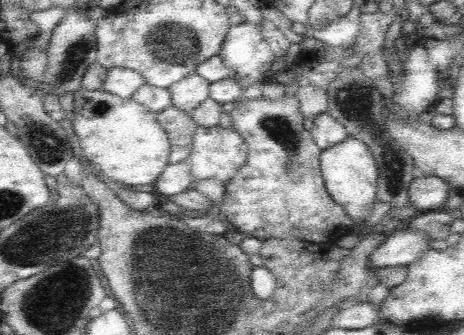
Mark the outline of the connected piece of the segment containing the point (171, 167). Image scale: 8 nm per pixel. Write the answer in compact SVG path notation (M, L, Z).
M177 162L174 164L168 163L154 183L156 187L154 193L166 196L166 198L160 198L166 200L175 194L190 189L194 182L192 182L192 173L190 173L188 162Z

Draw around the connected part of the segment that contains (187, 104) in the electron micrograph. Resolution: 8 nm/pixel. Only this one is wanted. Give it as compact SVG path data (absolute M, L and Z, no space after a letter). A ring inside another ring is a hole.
M196 72L188 74L186 78L169 86L172 105L191 114L200 102L210 96L210 83Z

